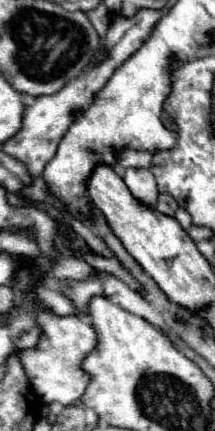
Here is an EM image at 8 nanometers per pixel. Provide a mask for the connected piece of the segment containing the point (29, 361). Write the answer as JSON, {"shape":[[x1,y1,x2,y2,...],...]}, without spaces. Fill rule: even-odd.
{"shape":[[42,309,38,313,38,323,42,327,38,347,18,353,22,365,26,367,26,375,34,391,46,405,50,403,60,403,64,407,78,405,90,383,90,375,82,369,82,363,96,349,98,343,96,329,86,317,58,317,50,309,46,311]]}

